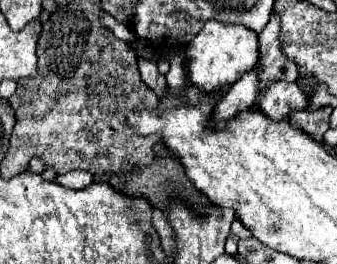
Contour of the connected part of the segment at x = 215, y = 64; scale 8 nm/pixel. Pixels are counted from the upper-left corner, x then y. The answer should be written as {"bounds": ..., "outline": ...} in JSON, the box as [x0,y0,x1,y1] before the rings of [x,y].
{"bounds":[187,21,259,95],"outline":[[[207,21],[203,31],[187,47],[187,77],[197,89],[211,95],[219,93],[225,87],[231,87],[245,73],[255,69],[257,61],[259,61],[257,35],[251,29]]]}

